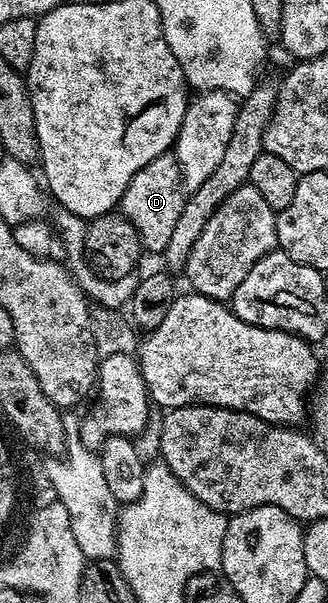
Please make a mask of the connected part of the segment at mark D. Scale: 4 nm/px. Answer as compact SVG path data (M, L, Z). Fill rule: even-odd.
M166 153L155 157L127 185L119 204L120 214L135 225L135 229L141 238L142 248L146 252L164 252L167 241L171 241L171 232L175 230L175 224L179 222L179 213L183 213L187 195L183 190L181 181L181 167L177 164L177 156L173 153Z

